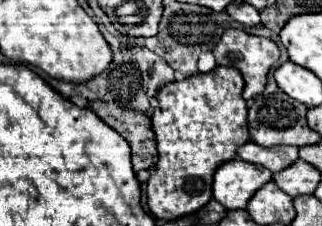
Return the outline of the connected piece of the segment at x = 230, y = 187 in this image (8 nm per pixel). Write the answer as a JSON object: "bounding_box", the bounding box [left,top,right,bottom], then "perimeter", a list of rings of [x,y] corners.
{"bounding_box":[213,158,271,210],"perimeter":[[[239,158],[217,168],[213,180],[213,198],[227,210],[245,208],[247,200],[271,180],[271,170],[259,164],[247,164]]]}

